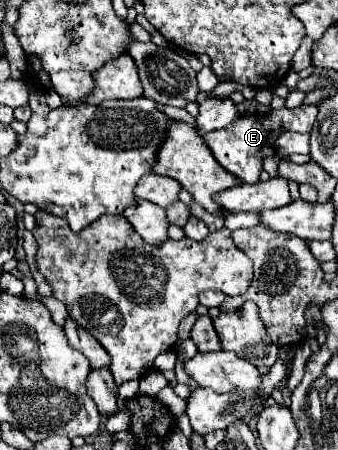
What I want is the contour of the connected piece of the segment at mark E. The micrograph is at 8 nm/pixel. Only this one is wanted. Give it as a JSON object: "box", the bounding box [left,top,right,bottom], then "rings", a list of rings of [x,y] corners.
{"box":[205,104,317,184],"rings":[[[301,104],[295,108],[281,108],[271,110],[271,114],[243,114],[233,124],[223,130],[207,132],[205,144],[211,148],[215,160],[229,170],[231,174],[239,176],[247,184],[259,182],[259,174],[263,172],[263,158],[275,156],[275,140],[283,132],[309,132],[317,118],[317,106]]]}

